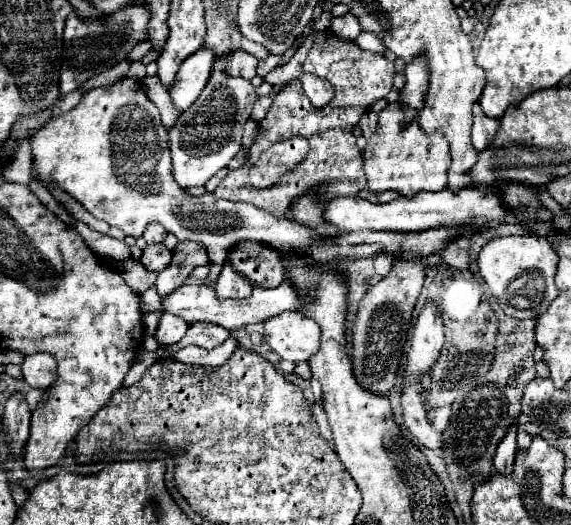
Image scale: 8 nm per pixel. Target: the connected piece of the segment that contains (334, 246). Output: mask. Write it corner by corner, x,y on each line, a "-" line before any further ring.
121,79
109,87
92,89
81,97
81,101
71,111
47,121
43,129
39,129
33,135
31,151
35,159
35,173
43,183
55,181
71,197
81,201
93,217
107,221
111,227
119,227
125,235
131,235
137,239
143,235
143,229
147,223
157,221
165,227
165,231
173,233
179,241
189,239
189,241
203,243
209,251
209,259
212,263
209,273
212,284
217,281
221,265
227,259
227,249
243,239
263,241
277,251
307,253
307,255
313,255
313,259
317,261
353,259
353,257
373,255
379,251
405,255
405,257
427,257
435,251
441,251
459,231
467,229
467,227
447,227
447,231
425,231
423,235
395,235
391,231
357,231
357,233
343,233
339,237
323,239
315,235
313,231
307,231
307,227
301,227
299,223
285,217
267,215
267,211
251,203
223,201
223,199
215,199
211,193
205,193
203,201
187,195
183,189
179,189
179,185
175,183
171,175
171,157
169,157
167,143
169,143
169,135
161,123
159,109
149,101
139,81

